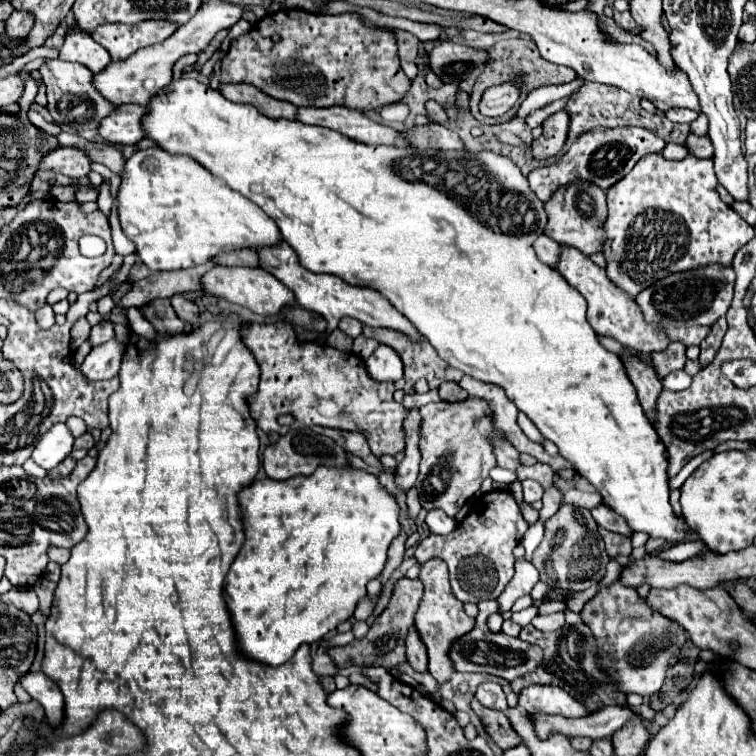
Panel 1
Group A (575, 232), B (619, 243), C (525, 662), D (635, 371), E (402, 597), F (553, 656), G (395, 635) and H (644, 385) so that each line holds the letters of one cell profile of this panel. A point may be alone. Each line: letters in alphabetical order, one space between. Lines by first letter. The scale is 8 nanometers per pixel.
A
B
C
D H
E G
F

